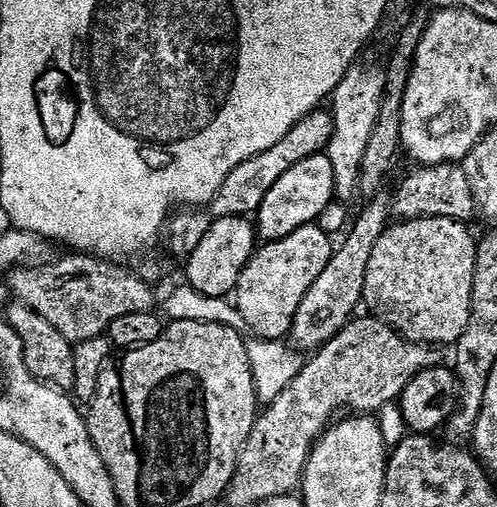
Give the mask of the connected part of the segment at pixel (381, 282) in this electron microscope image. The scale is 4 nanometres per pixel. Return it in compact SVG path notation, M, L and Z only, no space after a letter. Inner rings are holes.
M412 218L388 225L368 261L362 294L365 308L370 309L367 311L410 342L424 342L435 348L457 344L460 336L464 336L464 328L468 328L478 251L476 238L470 235L470 228L467 223L451 218Z

